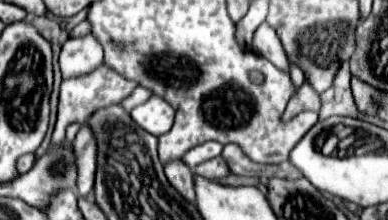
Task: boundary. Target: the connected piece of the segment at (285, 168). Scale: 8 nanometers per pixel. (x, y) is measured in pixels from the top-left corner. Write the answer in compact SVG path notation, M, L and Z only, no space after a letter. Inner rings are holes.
M227 144L223 148L223 154L221 154L231 172L235 176L255 176L255 178L273 178L273 176L281 176L281 178L289 178L289 180L297 180L301 178L301 172L297 172L297 168L291 166L291 162L281 162L281 164L257 164L253 160L249 160L241 148L237 144Z

